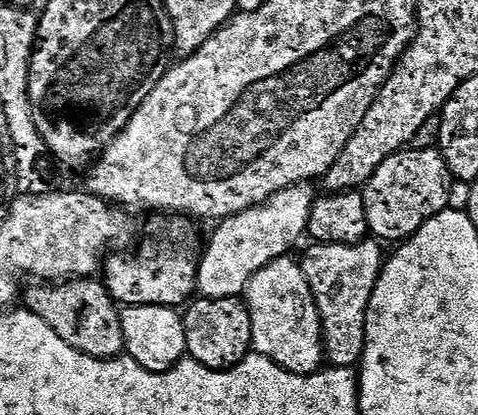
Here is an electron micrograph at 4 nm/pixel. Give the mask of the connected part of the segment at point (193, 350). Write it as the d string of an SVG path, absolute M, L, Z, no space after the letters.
M199 297L185 311L184 321L186 324L186 349L189 357L208 368L230 370L233 366L239 366L247 354L251 353L254 345L253 316L249 305L241 297Z

